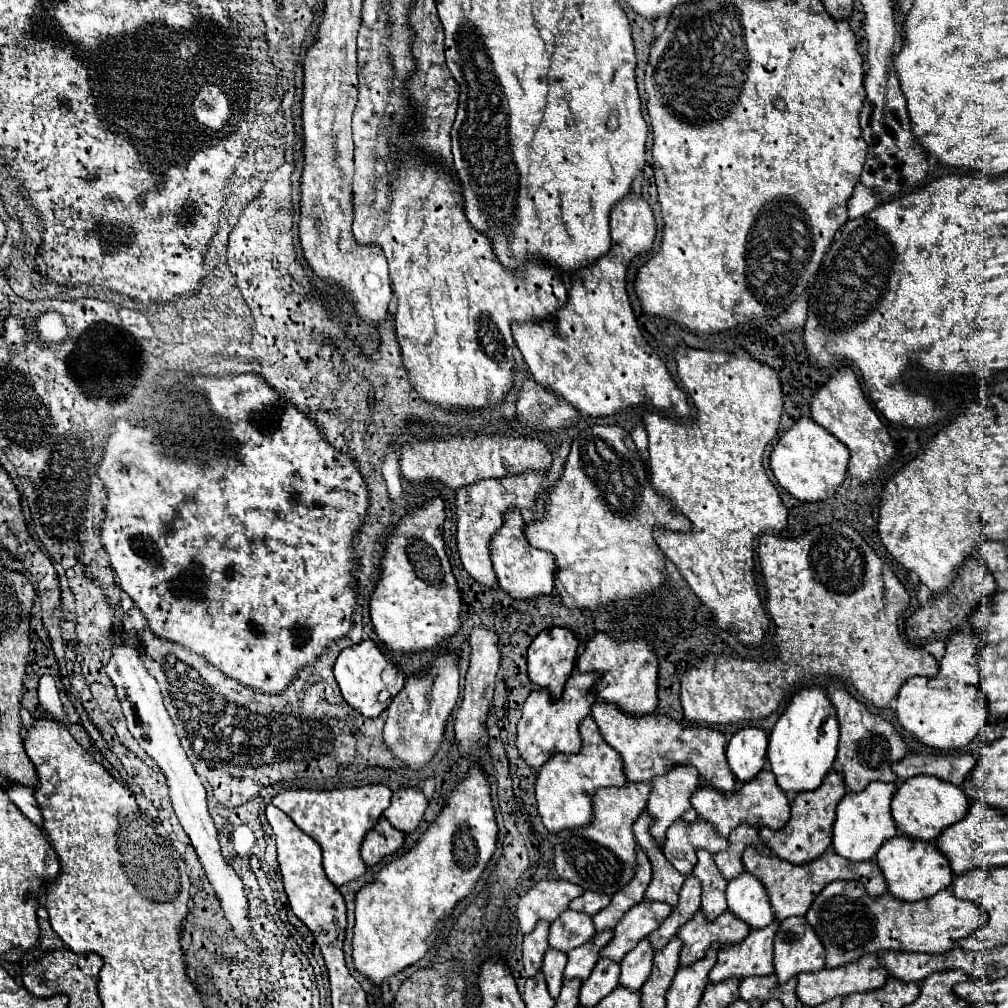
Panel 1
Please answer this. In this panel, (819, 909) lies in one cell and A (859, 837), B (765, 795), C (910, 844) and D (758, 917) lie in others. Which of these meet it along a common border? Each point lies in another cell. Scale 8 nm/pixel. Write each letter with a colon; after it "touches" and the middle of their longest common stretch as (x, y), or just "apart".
A: apart
B: apart
C: touches (918, 899)
D: apart

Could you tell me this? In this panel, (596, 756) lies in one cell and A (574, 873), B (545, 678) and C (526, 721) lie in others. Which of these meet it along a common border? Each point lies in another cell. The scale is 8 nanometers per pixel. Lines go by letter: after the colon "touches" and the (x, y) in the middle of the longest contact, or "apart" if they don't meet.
A: touches (591, 808)
B: apart
C: touches (568, 753)

